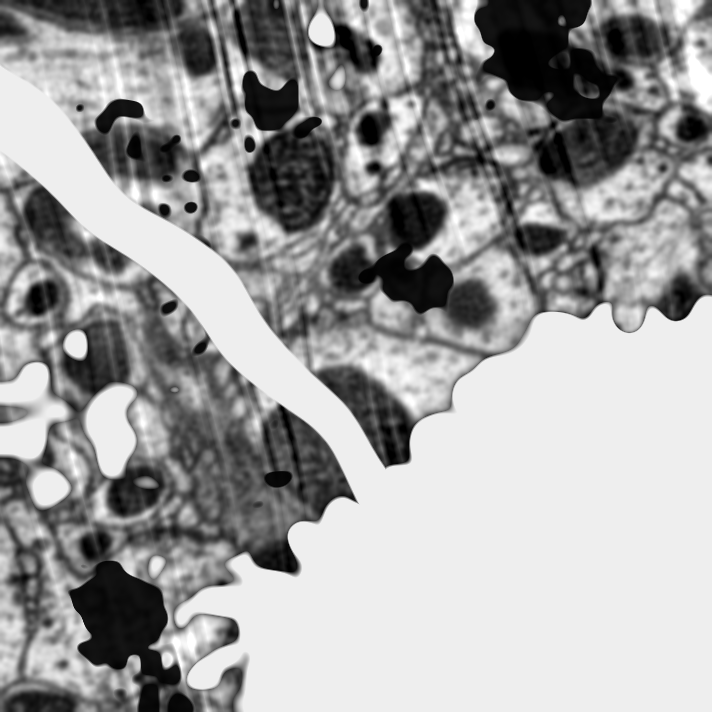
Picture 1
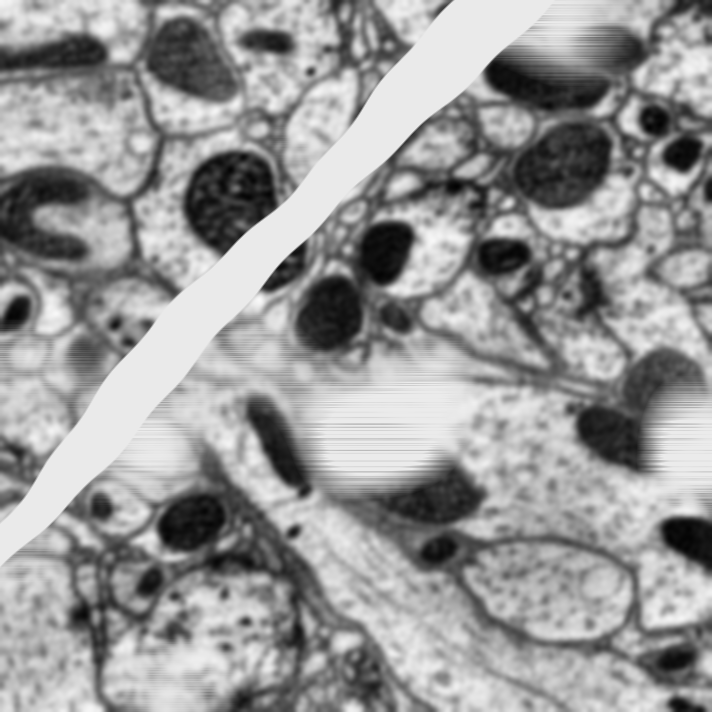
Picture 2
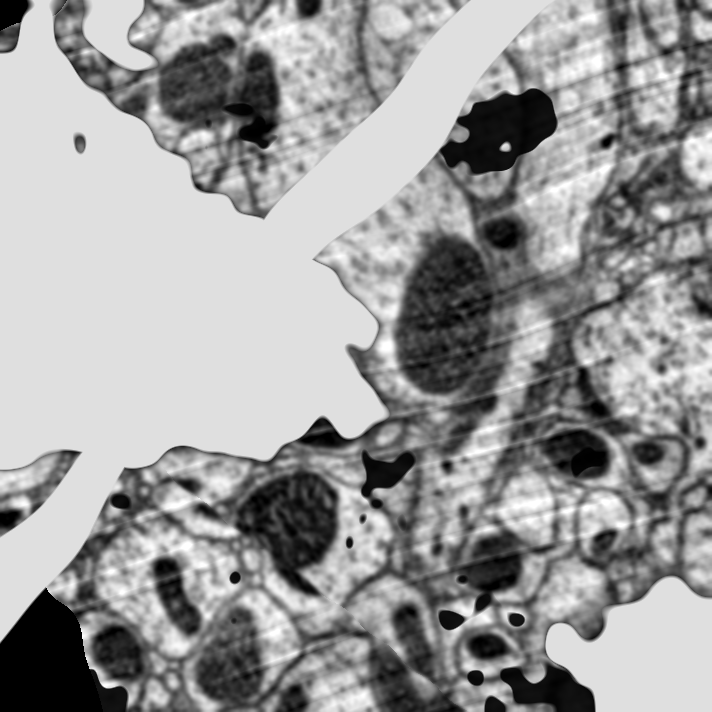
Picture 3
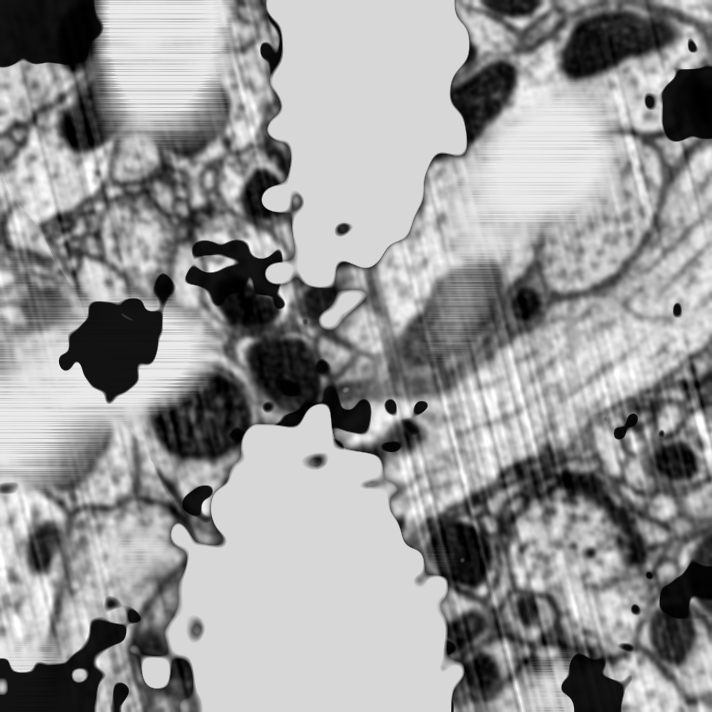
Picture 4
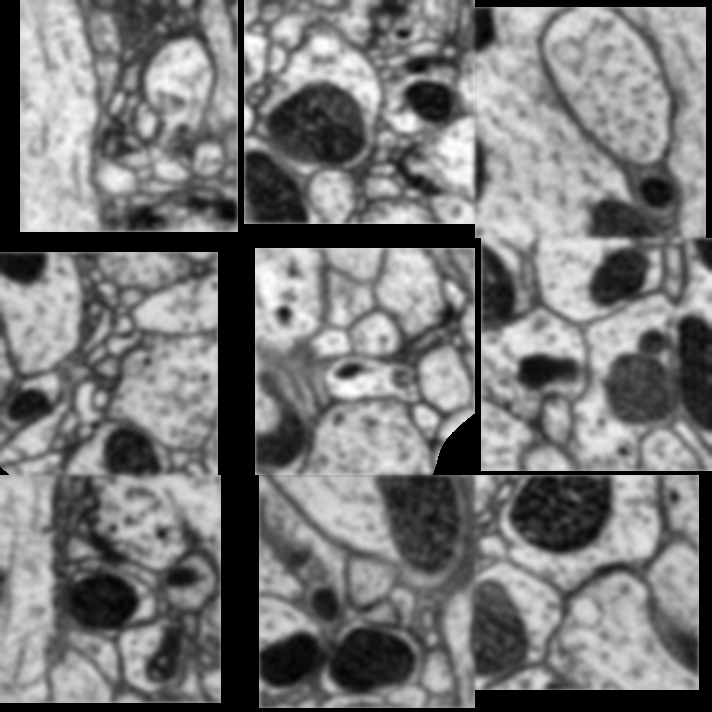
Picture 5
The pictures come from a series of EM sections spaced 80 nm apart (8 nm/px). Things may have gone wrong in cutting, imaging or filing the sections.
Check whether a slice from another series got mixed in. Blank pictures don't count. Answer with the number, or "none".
none

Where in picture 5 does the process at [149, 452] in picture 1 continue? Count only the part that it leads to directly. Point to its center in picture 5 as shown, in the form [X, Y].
[81, 695]

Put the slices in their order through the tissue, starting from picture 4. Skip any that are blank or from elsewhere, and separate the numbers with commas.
4, 5, 2, 3, 1

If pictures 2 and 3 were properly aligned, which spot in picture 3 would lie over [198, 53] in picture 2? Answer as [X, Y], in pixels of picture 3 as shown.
[221, 655]

